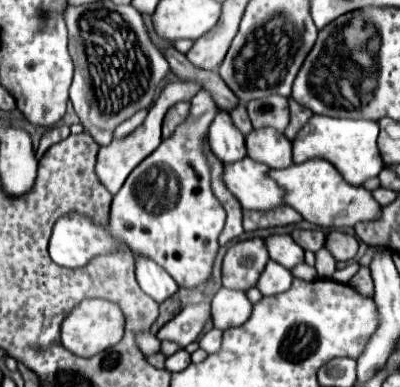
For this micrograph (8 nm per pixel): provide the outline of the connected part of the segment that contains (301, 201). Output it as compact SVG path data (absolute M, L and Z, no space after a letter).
M310 159L302 165L290 165L286 169L270 169L268 175L284 189L286 205L294 207L306 221L340 229L354 227L360 221L370 221L380 215L380 205L374 201L372 193L364 187L354 187L342 179L342 175L322 159Z

